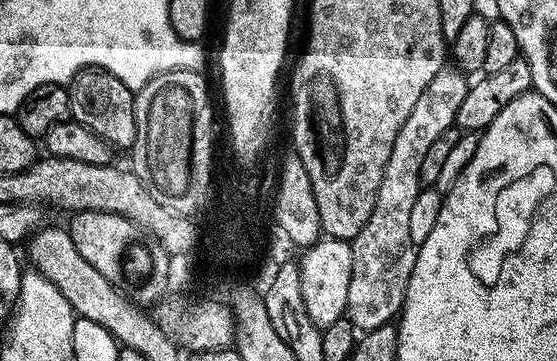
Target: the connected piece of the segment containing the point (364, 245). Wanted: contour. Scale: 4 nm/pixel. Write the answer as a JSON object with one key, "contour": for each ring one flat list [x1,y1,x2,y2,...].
{"contour":[[445,67,433,77,433,83,425,87,425,95,417,99,417,107,405,119,405,127,397,134,397,143,393,143,393,155,389,155,389,163,385,167,385,179,381,179,381,191,377,191,377,203,373,207,373,215,369,215,369,223,350,242,353,255,353,271,349,283,349,299,347,300,346,317,355,325,356,330,370,331,394,322,398,318,405,299,405,291,409,287,409,275,413,275,417,246,413,243,411,220,413,219,413,203,417,203,417,195,421,188,421,163,429,152,429,147,437,143,443,134,455,125,457,113,467,98,469,88,468,74,458,67]]}

